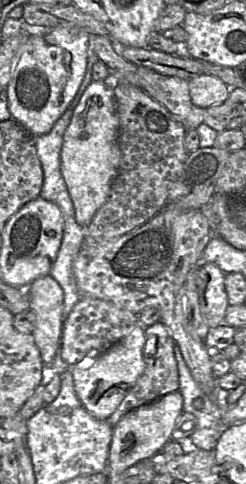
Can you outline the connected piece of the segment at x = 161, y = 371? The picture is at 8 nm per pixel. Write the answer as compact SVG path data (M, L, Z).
M159 321L144 328L144 332L145 345L143 348L143 356L145 369L118 408L108 419L109 423L113 427L129 412L149 404L166 394L179 390L179 372L174 351L175 341L170 334L170 331L162 322Z

